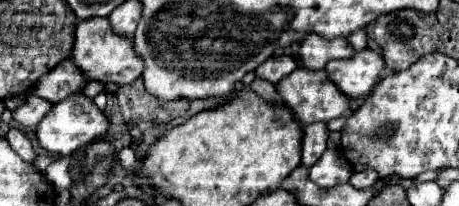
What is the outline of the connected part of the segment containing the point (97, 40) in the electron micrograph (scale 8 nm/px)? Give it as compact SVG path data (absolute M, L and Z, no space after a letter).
M86 18L80 20L76 26L74 36L74 50L72 50L74 64L86 72L88 80L100 80L100 82L116 82L116 84L130 84L136 78L142 76L144 62L138 58L134 50L132 38L118 38L114 30L110 30L108 18Z

